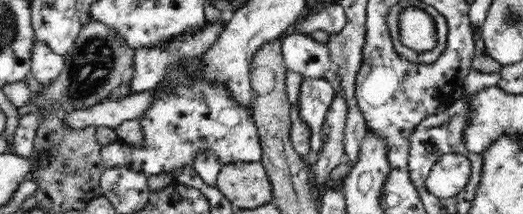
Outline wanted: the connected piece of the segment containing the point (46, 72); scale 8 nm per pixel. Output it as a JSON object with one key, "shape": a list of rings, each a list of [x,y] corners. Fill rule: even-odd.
{"shape":[[[35,38],[31,49],[31,73],[33,79],[49,86],[59,77],[64,66],[64,56],[53,53],[46,43]]]}

